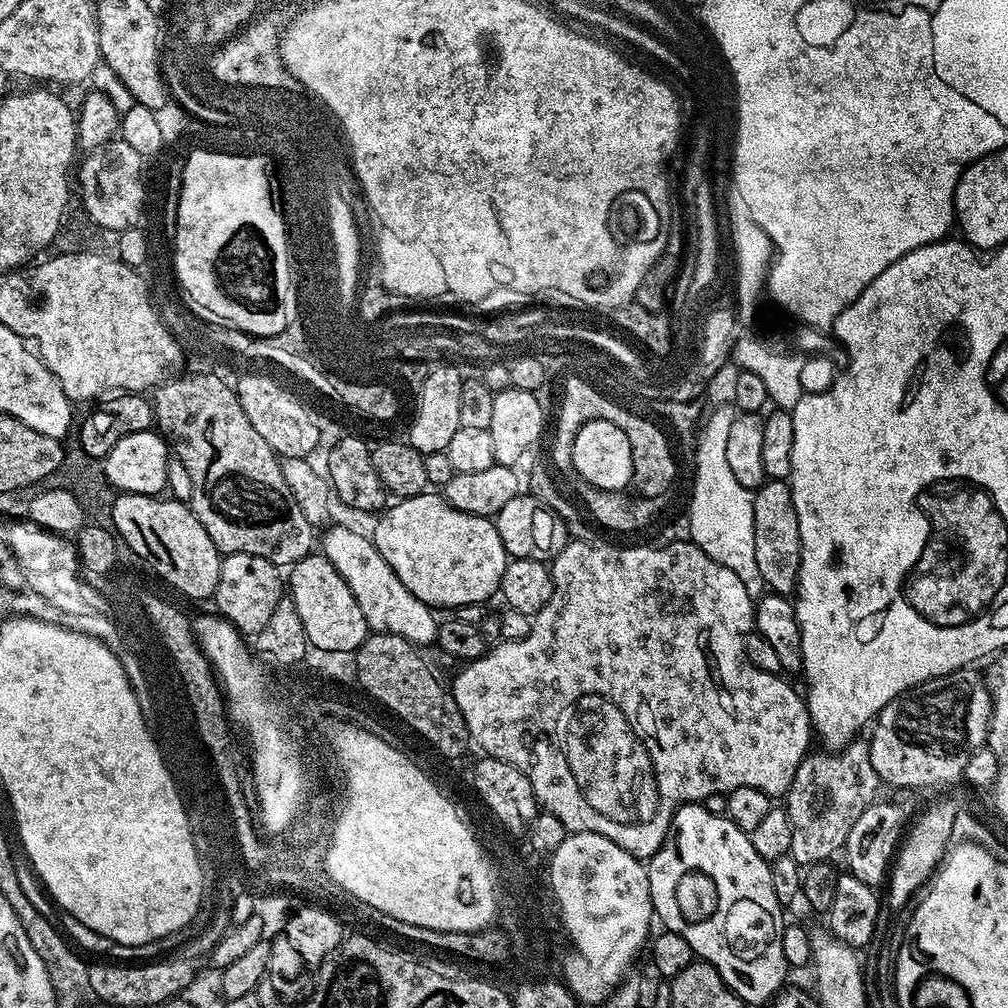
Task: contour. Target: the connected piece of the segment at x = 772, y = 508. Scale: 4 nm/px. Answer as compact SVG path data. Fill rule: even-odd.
M769 479L753 493L753 500L754 558L758 562L758 571L775 595L791 597L800 569L800 531L791 485L787 481Z

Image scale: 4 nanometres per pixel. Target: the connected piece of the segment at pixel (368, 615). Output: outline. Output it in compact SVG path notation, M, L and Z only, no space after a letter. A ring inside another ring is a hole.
M352 528L346 529L344 536L335 536L334 533L328 532L324 536L322 554L332 563L334 570L342 574L342 582L350 586L350 594L354 594L354 602L358 602L362 618L366 618L373 633L389 632L414 645L436 644L438 624L435 619L428 620L434 616L433 609L414 598L414 594L410 594L406 586L402 586L402 578L394 574L390 562L386 562L382 554L378 554L378 550L365 533L363 536Z

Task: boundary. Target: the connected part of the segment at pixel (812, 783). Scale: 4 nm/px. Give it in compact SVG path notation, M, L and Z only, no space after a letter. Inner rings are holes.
M855 738L845 748L819 751L805 756L786 793L786 807L790 814L790 854L802 866L831 861L832 855L843 849L846 838L850 838L850 829L854 822L858 822L862 810L874 803L876 791L882 788L880 775L874 770L874 762L870 762L867 739Z

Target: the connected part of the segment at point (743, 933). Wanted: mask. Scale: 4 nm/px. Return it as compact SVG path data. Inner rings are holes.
M703 803L681 804L672 815L672 821L668 827L666 838L662 842L660 849L650 857L647 861L650 898L652 899L652 910L657 921L667 931L674 934L682 934L682 938L686 938L686 942L690 942L690 950L693 957L699 958L703 963L714 966L714 970L718 970L718 974L726 982L726 986L730 986L730 990L735 992L736 997L744 1001L745 1005L752 1004L767 1005L769 1001L775 997L776 993L785 987L784 979L790 975L790 969L786 962L786 954L782 954L782 934L784 933L784 925L786 917L783 916L782 906L778 902L777 896L774 895L774 886L770 882L771 863L762 858L762 854L758 854L758 850L754 850L751 835L742 830L738 830L738 826L734 826L734 822L728 819L727 815L719 816L718 814L710 814L710 810L704 808Z

